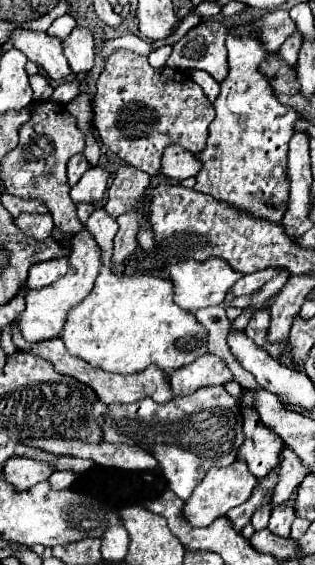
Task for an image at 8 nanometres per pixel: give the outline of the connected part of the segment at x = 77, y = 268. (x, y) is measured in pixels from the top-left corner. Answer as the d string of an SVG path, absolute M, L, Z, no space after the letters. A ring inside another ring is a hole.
M80 203L77 205L77 215L83 225L83 229L75 235L73 241L73 249L69 255L69 271L65 277L61 277L55 285L43 287L39 291L27 291L25 301L27 307L25 311L19 315L19 329L23 333L23 337L27 341L45 341L51 339L53 335L59 337L63 331L63 321L67 321L67 313L71 307L79 305L79 301L83 301L83 297L87 297L87 293L91 293L95 279L103 267L103 251L99 247L99 243L95 241L93 233L85 226L87 219L93 213L95 207L91 204Z

